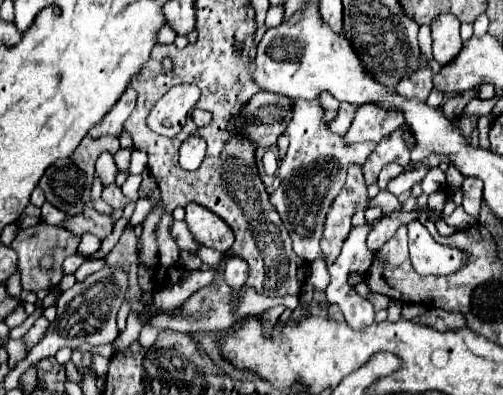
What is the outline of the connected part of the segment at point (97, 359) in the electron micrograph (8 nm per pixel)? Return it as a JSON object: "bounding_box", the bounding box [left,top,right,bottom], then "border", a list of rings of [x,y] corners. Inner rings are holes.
{"bounding_box":[91,356,109,378],"border":[[[93,356],[93,362],[91,362],[91,368],[93,372],[99,376],[99,378],[105,378],[107,374],[107,368],[109,368],[109,358],[103,358],[103,356]]]}

